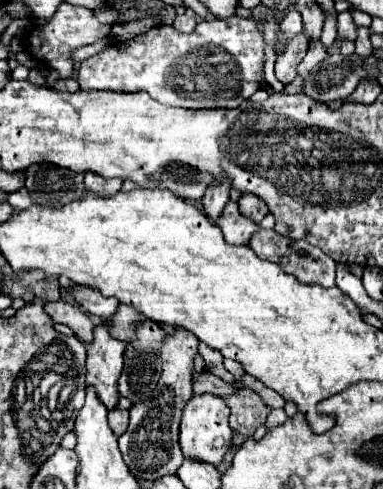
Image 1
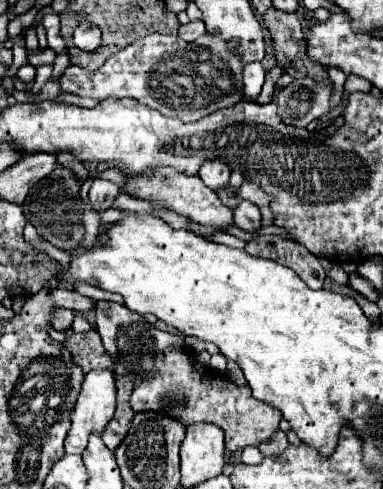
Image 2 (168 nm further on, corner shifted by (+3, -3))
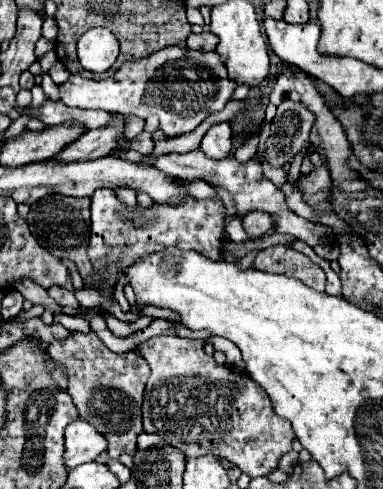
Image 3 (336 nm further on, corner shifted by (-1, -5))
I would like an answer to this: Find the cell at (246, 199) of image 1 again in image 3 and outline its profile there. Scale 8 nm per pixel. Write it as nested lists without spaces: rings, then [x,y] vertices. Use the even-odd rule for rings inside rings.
[[[249,212],[245,218],[243,218],[243,228],[245,232],[251,236],[251,238],[259,238],[263,236],[269,228],[271,228],[271,216],[267,216],[267,212]]]

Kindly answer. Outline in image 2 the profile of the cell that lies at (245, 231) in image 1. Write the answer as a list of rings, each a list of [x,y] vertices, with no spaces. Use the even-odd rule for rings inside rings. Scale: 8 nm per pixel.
[[[163,168],[163,170],[153,170],[147,172],[143,176],[137,178],[127,178],[127,194],[137,196],[137,198],[145,198],[145,200],[159,200],[163,204],[167,204],[173,212],[181,214],[181,216],[189,216],[191,220],[203,224],[203,226],[215,226],[215,228],[227,228],[233,226],[233,210],[229,206],[225,206],[219,196],[203,186],[199,176],[185,176],[185,174],[177,174],[171,168]]]

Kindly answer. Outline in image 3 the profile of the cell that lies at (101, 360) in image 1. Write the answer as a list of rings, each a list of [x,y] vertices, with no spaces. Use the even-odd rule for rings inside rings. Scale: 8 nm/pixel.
[[[75,420],[65,428],[65,454],[63,464],[67,470],[79,464],[95,462],[107,450],[107,440],[87,422]]]

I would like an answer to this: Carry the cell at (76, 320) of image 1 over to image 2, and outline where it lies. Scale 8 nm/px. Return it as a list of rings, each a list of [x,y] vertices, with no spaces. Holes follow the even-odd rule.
[[[59,308],[59,310],[53,312],[53,328],[55,328],[55,330],[67,332],[67,330],[71,328],[71,322],[73,322],[73,310]]]

